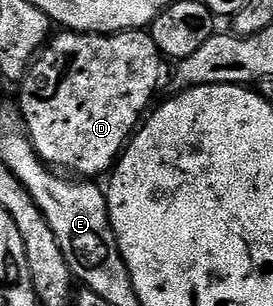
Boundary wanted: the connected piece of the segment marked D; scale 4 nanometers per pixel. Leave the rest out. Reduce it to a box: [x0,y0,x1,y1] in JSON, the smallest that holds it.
[17,30,161,180]

